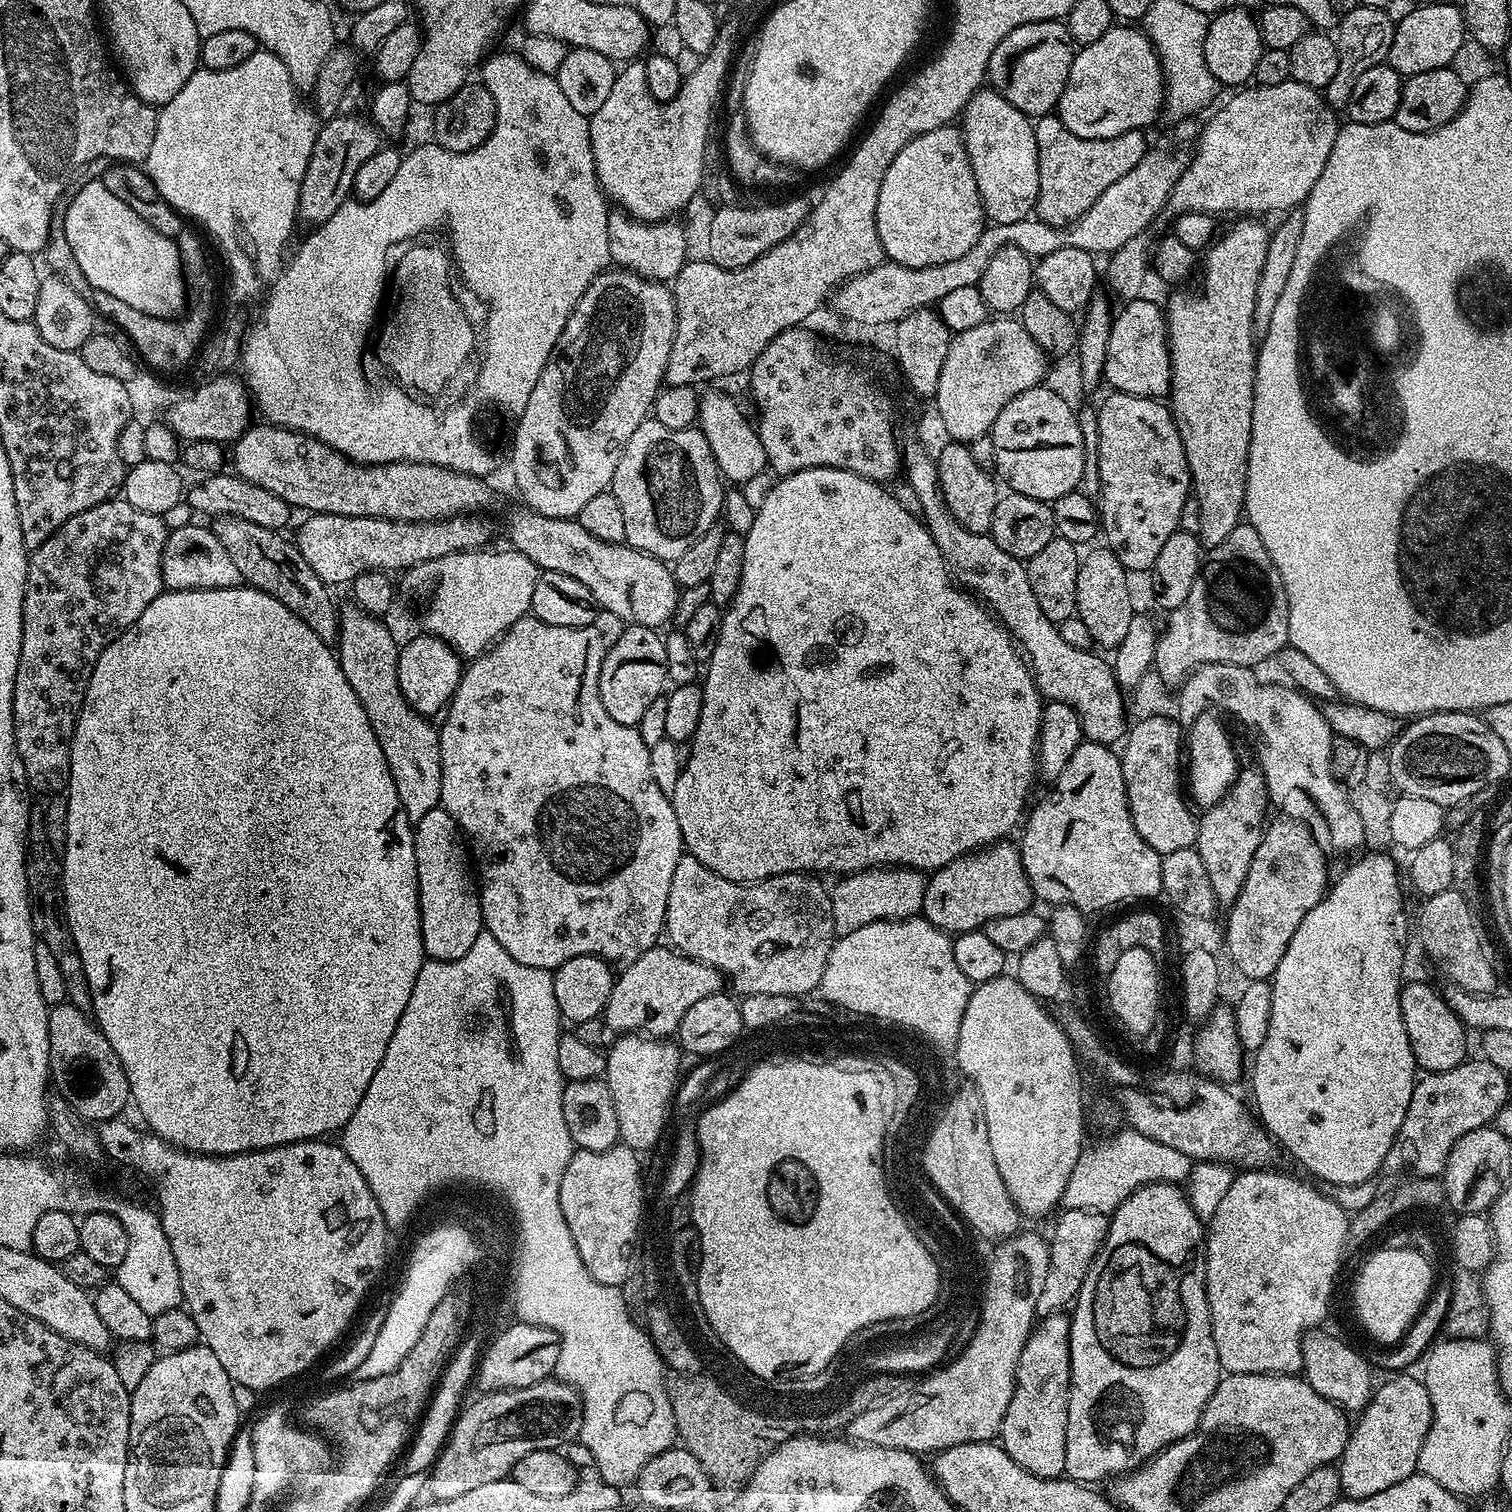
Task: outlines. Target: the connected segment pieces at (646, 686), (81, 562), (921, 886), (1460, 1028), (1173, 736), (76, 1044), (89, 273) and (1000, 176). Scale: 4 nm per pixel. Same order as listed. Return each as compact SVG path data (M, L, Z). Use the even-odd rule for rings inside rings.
M629 624L618 642L614 642L610 654L606 654L600 671L600 693L602 706L606 706L606 714L610 714L614 722L636 726L652 701L665 695L669 678L664 639L655 628Z
M113 498L111 500L103 500L98 506L94 506L90 510L82 510L78 514L74 514L64 523L59 530L50 538L46 538L46 542L42 542L36 548L31 549L28 557L28 573L26 574L26 586L24 587L24 613L22 614L22 650L18 658L18 674L14 682L14 738L16 739L16 749L22 758L22 766L26 770L26 778L28 779L28 787L33 793L41 792L44 798L49 798L56 793L63 793L68 786L68 775L70 774L70 750L72 749L72 731L76 729L76 718L80 715L80 708L84 705L84 695L88 689L90 682L90 674L94 670L94 666L98 662L98 658L102 654L102 650L106 650L106 646L110 646L110 642L117 640L124 631L131 626L136 619L142 614L142 610L146 610L146 606L150 606L150 602L154 602L154 598L158 598L160 593L165 591L162 582L162 546L168 537L169 525L164 525L165 521L154 514L146 514L146 510L134 510L134 506L130 506L130 502L126 502L122 498Z
M881 866L867 868L864 872L845 875L836 885L831 885L832 909L834 910L834 926L837 937L850 934L870 922L879 920L908 920L911 916L920 916L922 912L922 898L926 898L928 876L925 873L903 866Z
M1420 980L1413 984L1405 983L1400 990L1400 1013L1406 1026L1406 1034L1410 1038L1417 1069L1425 1073L1441 1072L1454 1070L1454 1066L1464 1063L1469 1055L1469 1033L1466 1025L1456 1017L1454 1010L1450 1010L1439 991L1435 992L1430 985L1423 984Z
M1146 717L1137 719L1132 728L1126 732L1126 739L1122 747L1124 752L1119 753L1122 762L1122 774L1126 782L1126 794L1128 795L1128 809L1130 818L1134 822L1134 830L1142 834L1142 838L1160 855L1174 854L1174 850L1186 850L1193 847L1196 842L1197 817L1192 817L1189 801L1185 793L1180 793L1180 754L1182 758L1182 730L1181 725L1170 717Z
M67 1002L51 1005L48 1010L48 1033L50 1034L48 1070L55 1091L87 1122L117 1119L123 1113L120 1111L130 1104L126 1070L122 1070L122 1062L118 1054L114 1054L114 1046L106 1042L106 1034L102 1034L102 1030L96 1027L93 1017L85 1009L76 1008Z
M103 179L90 181L73 194L72 201L64 212L62 227L66 234L66 242L70 242L70 250L74 250L74 262L78 262L78 270L82 270L89 289L102 290L118 298L118 302L126 302L126 306L134 306L134 310L142 314L176 318L185 311L186 265L180 258L176 243L170 237L154 230L154 226L145 222L133 208L126 206L126 202L114 198L114 194L110 194L110 190L104 185Z
M995 90L973 94L964 107L963 120L964 145L987 219L993 224L1029 219L1038 198L1038 146L1033 121Z

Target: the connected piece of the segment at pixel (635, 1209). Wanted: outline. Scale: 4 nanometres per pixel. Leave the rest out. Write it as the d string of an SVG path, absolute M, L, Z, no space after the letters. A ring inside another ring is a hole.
M627 1146L608 1148L605 1152L581 1148L573 1151L566 1174L562 1174L560 1201L566 1226L570 1226L574 1246L578 1246L586 1270L599 1284L623 1285L634 1268L636 1235L641 1235L640 1219L646 1216L639 1159Z

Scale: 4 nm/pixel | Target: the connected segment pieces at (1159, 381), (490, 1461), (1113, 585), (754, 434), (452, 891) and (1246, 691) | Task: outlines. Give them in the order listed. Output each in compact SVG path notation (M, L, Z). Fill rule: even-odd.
M1149 298L1127 301L1124 309L1115 313L1110 330L1110 343L1106 346L1104 380L1109 389L1164 398L1172 390L1172 367L1168 353L1168 325L1166 312Z
M549 1378L534 1386L507 1388L477 1395L477 1400L456 1417L427 1477L431 1499L458 1498L485 1482L498 1482L511 1473L520 1459L534 1450L557 1450L575 1441L582 1430L584 1404L580 1393L559 1378Z
M1093 547L1093 552L1083 553L1078 566L1078 582L1076 583L1076 615L1090 630L1093 641L1104 648L1116 650L1129 629L1133 611L1130 606L1129 591L1126 590L1126 576L1128 569L1118 562L1109 548Z
M708 392L699 397L698 427L700 433L710 442L710 450L714 454L714 462L718 466L721 477L736 486L744 486L747 480L760 476L768 468L766 450L760 441L760 433L756 431L753 421L744 417L742 409L736 405L732 396L724 392Z
M441 807L430 810L426 818L415 821L412 837L418 870L424 955L429 960L457 960L474 946L474 938L478 938L484 928L478 880L470 863L469 845L454 818Z
M1203 664L1179 685L1179 719L1191 722L1201 712L1211 708L1221 713L1229 712L1248 731L1248 736L1252 739L1250 748L1260 773L1266 778L1271 807L1281 808L1284 811L1281 813L1285 817L1299 818L1304 822L1311 821L1312 811L1316 811L1320 815L1321 822L1324 823L1329 849L1332 847L1340 852L1352 852L1355 848L1362 847L1364 820L1360 817L1359 810L1348 801L1349 793L1344 785L1332 774L1330 750L1334 735L1321 712L1321 705L1311 696L1305 695L1300 689L1291 687L1287 683L1284 683L1285 685L1263 684L1252 672L1255 671L1247 664Z

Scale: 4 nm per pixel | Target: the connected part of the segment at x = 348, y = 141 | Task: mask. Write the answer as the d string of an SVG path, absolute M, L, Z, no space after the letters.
M337 114L325 119L316 133L314 150L302 178L296 211L297 217L303 223L305 220L308 226L326 223L344 205L344 201L353 195L354 174L358 174L358 166L362 166L370 154L382 147L382 133L371 119L344 115Z

